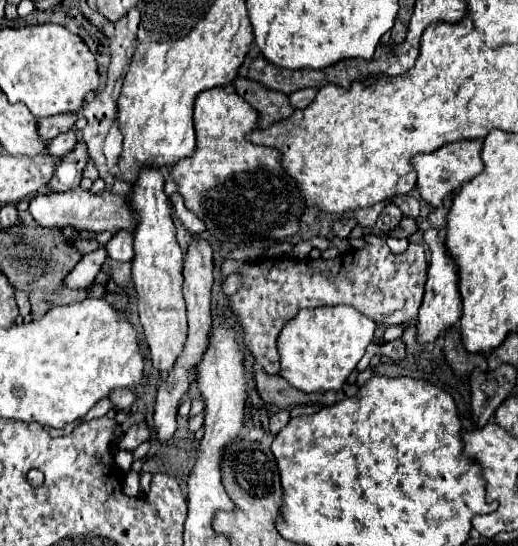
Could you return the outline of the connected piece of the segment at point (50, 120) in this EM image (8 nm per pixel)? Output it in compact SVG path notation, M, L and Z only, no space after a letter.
M61 113L57 117L45 117L39 121L39 135L43 141L51 141L53 137L69 131L75 121L77 121L77 113Z

